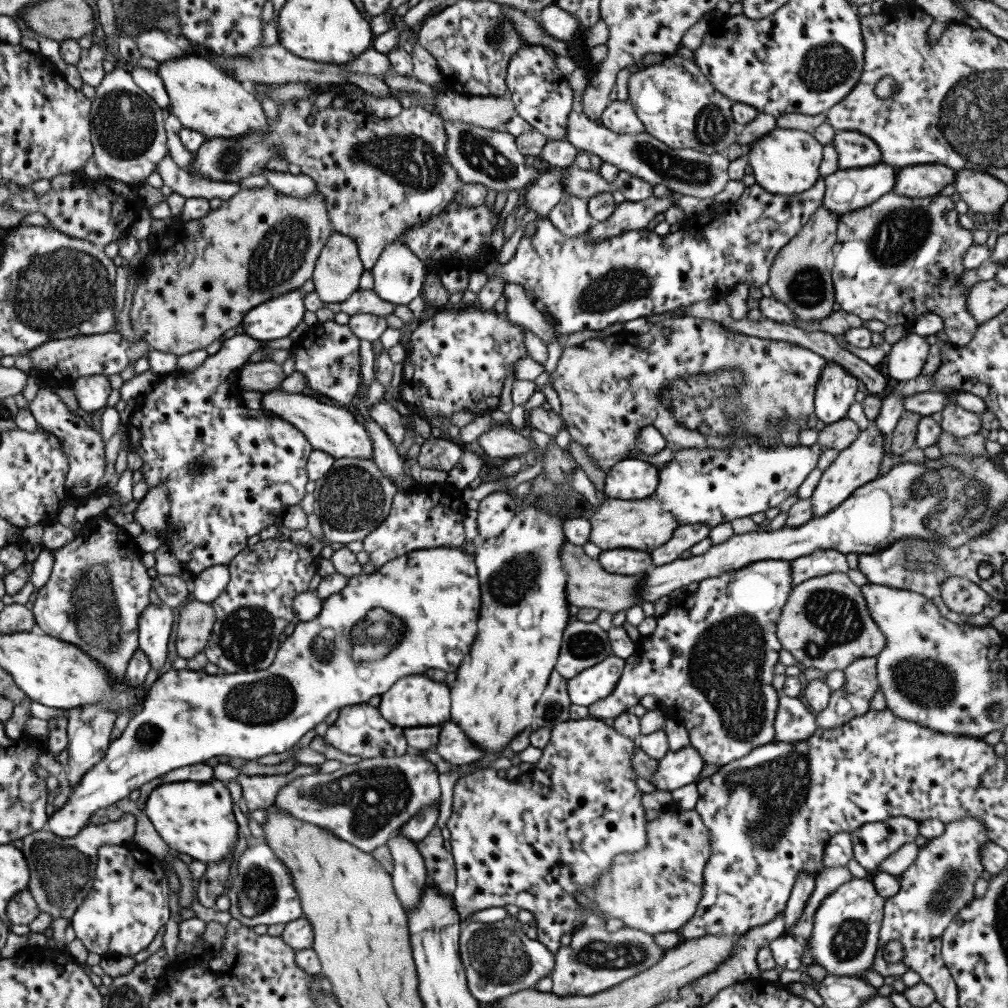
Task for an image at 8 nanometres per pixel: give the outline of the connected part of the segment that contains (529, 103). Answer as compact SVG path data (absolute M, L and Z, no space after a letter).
M539 45L524 46L511 57L507 69L507 94L514 103L516 114L546 137L546 140L566 139L565 127L570 112L577 103L577 92L570 87L565 74L558 69L556 56Z

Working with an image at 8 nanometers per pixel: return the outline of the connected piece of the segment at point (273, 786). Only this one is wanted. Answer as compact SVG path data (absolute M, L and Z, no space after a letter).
M296 765L292 771L281 775L255 775L247 776L240 773L236 782L243 790L243 797L249 810L267 809L278 796L278 790L290 784L294 778L320 772L320 765Z

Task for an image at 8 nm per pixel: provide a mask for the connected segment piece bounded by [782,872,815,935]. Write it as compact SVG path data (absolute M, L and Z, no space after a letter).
M798 872L796 876L796 882L791 890L788 902L784 914L785 934L790 935L790 930L798 924L800 916L802 916L802 910L810 898L811 892L815 887L815 879L808 874L808 872Z

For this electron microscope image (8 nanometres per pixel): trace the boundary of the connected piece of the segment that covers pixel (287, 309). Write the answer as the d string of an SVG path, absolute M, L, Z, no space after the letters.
M297 289L252 308L241 324L254 340L276 340L288 336L302 322L305 311L304 293Z

